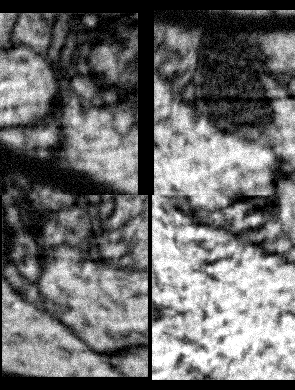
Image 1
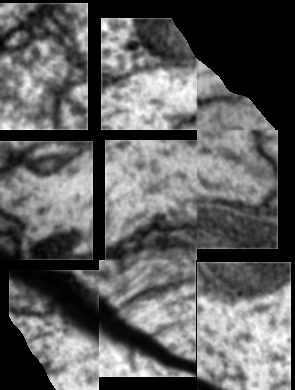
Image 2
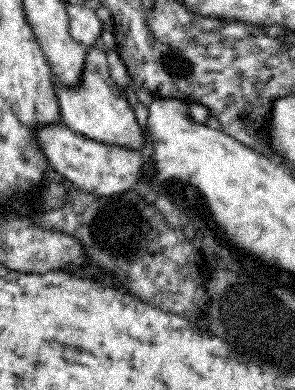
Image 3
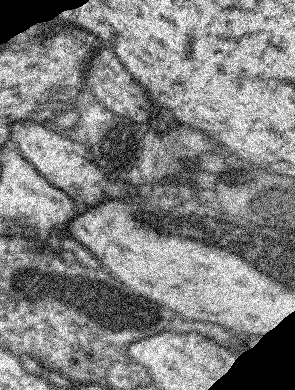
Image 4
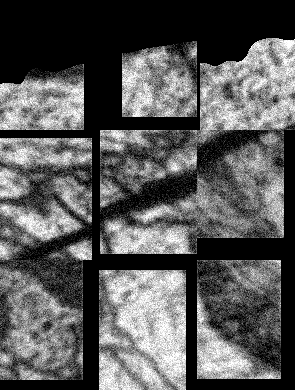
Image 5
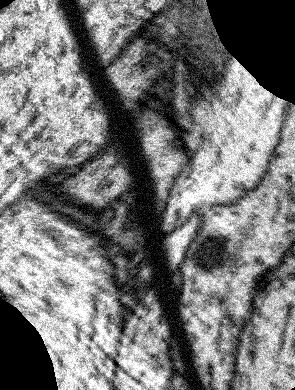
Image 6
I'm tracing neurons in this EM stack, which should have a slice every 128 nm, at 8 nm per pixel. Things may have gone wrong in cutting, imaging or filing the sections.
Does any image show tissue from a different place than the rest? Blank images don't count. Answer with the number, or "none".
none

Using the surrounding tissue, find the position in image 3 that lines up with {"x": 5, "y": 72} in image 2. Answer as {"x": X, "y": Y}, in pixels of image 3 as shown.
{"x": 223, "y": 42}

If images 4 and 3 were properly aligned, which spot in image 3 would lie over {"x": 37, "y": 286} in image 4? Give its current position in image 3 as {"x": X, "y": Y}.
{"x": 188, "y": 74}

